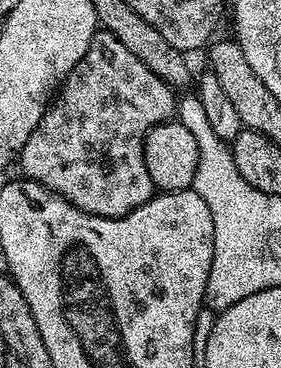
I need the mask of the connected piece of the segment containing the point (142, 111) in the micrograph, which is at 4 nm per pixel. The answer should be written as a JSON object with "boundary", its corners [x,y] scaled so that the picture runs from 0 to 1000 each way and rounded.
{"boundary":[[[349,82],[306,136],[306,147],[249,190],[174,280],[157,318],[121,342],[121,364],[93,375],[93,397],[78,397],[64,427],[64,448],[96,486],[164,505],[224,543],[288,565],[338,587],[406,592],[463,582],[491,560],[537,543],[559,519],[534,484],[534,462],[520,462],[512,427],[512,378],[548,342],[587,337],[633,304],[630,253],[609,228],[577,223],[552,207],[406,92]]]}

